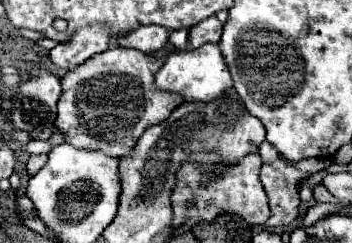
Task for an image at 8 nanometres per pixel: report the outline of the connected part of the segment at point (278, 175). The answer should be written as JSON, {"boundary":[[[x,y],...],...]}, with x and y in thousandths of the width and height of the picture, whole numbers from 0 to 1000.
{"boundary":[[[790,654],[778,671],[750,671],[739,704],[739,745],[756,778],[773,860],[773,893],[756,909],[756,926],[824,926],[847,893],[847,745],[881,712],[932,695],[938,679],[938,654],[869,654],[852,671],[818,671]]]}

